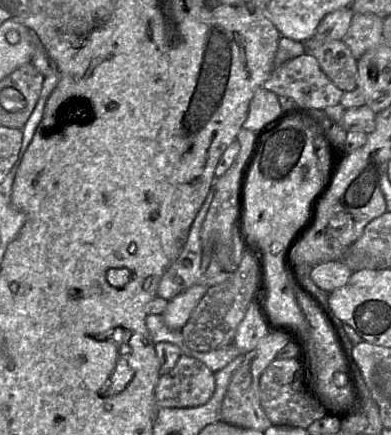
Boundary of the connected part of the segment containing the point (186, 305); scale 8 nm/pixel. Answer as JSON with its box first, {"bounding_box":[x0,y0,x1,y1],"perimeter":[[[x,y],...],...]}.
{"bounding_box":[162,285,208,331],"perimeter":[[[194,285],[169,300],[162,313],[165,325],[169,329],[181,331],[208,289],[204,285]]]}

